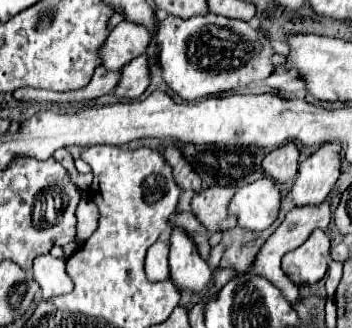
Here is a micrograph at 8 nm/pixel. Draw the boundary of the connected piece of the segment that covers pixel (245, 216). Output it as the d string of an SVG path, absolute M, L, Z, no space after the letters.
M264 177L236 191L230 203L230 213L238 217L240 227L262 231L276 221L280 213L280 203L282 203L280 187L272 179Z

